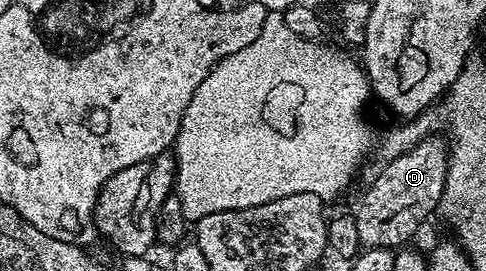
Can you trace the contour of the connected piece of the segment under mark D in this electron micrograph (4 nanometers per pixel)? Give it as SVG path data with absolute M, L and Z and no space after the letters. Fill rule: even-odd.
M430 134L411 146L402 154L391 157L390 162L379 172L365 192L358 208L354 210L356 230L365 249L384 247L398 248L407 245L407 242L427 220L428 216L439 209L443 196L443 188L447 178L447 164L449 149L447 141L438 134Z

